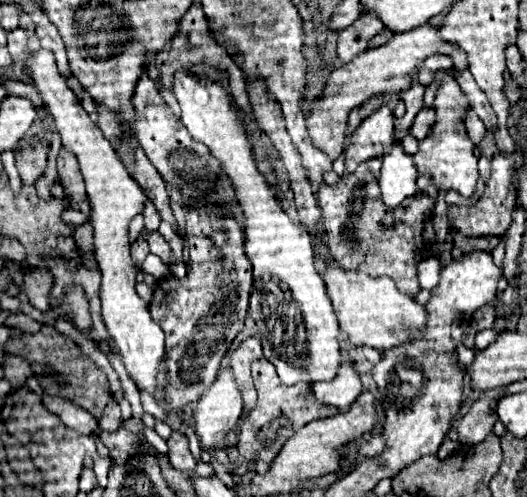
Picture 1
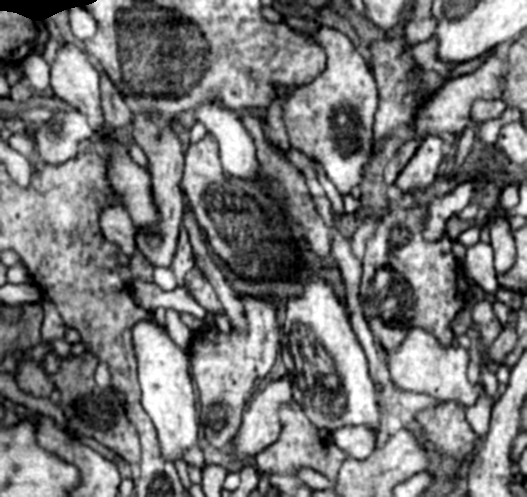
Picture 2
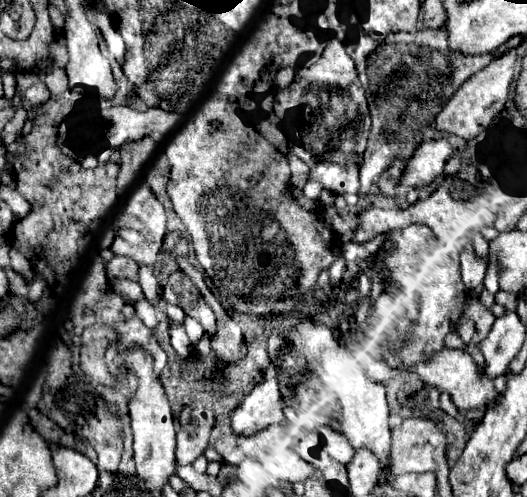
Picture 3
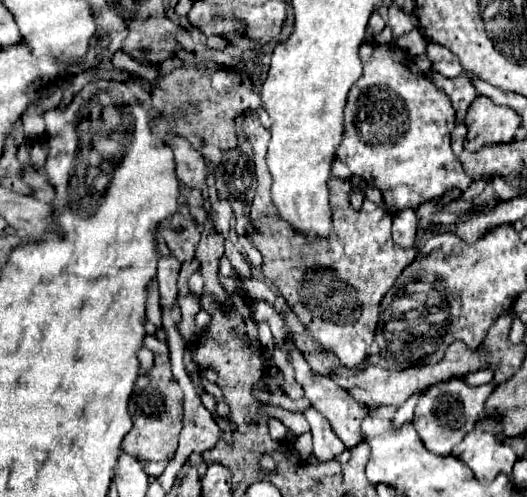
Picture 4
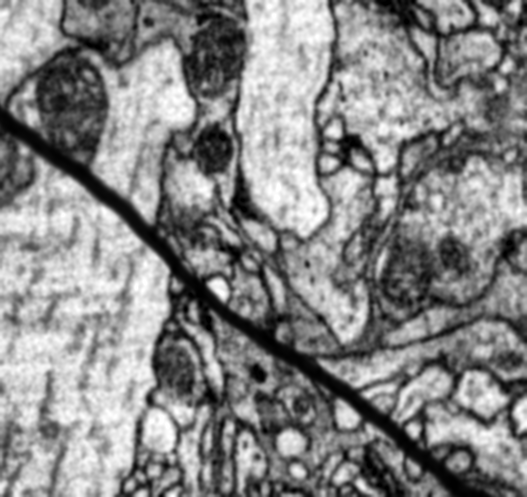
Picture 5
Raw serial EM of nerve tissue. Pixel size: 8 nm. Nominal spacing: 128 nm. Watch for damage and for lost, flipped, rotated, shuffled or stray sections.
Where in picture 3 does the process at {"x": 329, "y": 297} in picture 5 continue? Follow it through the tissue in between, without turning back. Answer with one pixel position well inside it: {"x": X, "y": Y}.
{"x": 230, "y": 186}

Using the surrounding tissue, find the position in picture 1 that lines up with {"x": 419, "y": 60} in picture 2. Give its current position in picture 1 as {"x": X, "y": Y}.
{"x": 376, "y": 15}

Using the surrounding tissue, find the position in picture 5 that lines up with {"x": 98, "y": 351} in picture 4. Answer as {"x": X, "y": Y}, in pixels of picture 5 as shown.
{"x": 109, "y": 313}

